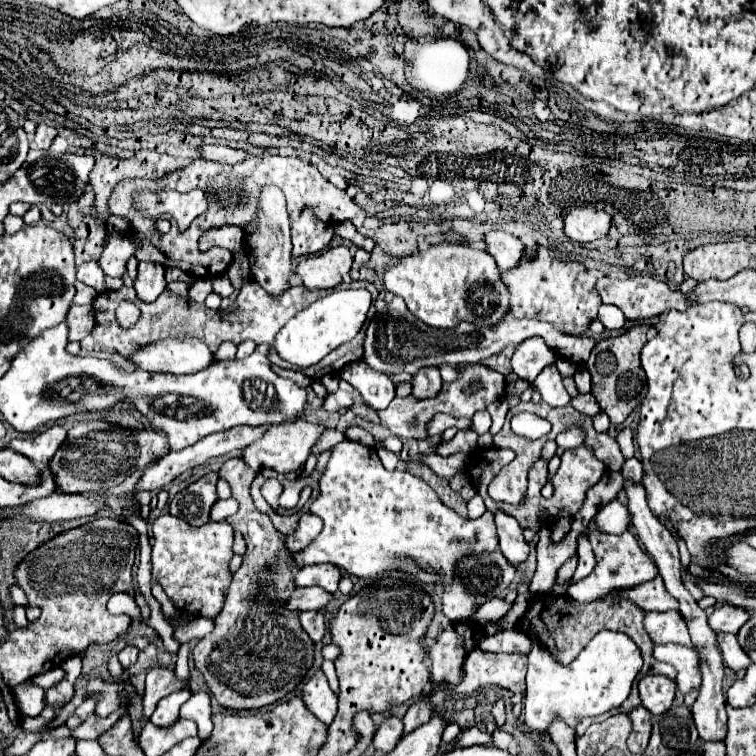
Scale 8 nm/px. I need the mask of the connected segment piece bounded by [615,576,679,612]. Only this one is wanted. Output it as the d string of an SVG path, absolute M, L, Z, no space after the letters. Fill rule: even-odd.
M661 576L653 578L651 582L641 584L641 586L635 586L631 590L623 590L623 592L615 592L615 594L633 600L637 606L645 608L647 612L649 610L655 610L655 612L679 610L679 602L673 596L669 596L669 592L663 586Z

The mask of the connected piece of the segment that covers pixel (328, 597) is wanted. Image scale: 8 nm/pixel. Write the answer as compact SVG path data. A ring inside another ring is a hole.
M309 586L309 588L297 588L289 602L289 610L323 610L333 600L331 592L325 592L325 588Z

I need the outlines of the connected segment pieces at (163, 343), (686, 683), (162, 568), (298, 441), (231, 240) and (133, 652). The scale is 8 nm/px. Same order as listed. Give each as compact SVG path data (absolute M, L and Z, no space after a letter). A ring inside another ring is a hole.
M197 338L157 340L129 356L137 366L149 372L193 374L215 364L215 354Z
M655 644L653 656L659 662L667 662L677 670L677 690L691 692L701 688L701 662L693 648L679 644Z
M165 512L153 522L153 536L153 580L161 582L179 612L215 618L223 608L233 578L233 572L229 570L229 562L233 558L233 528L225 522L191 526L185 520Z
M297 420L293 424L273 426L261 440L249 444L243 450L243 460L257 472L259 468L275 468L277 472L297 472L305 466L305 460L311 456L313 446L319 442L327 428L321 424L313 424L307 420Z
M221 226L215 230L209 230L201 242L201 250L207 250L211 246L223 246L227 250L239 250L243 248L243 230L239 226Z
M125 646L125 648L117 654L117 658L119 658L119 662L123 664L123 668L129 668L131 664L135 664L137 654L139 654L139 650L137 650L135 646Z

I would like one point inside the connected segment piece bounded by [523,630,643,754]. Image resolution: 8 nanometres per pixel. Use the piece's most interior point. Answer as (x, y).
(599, 679)

